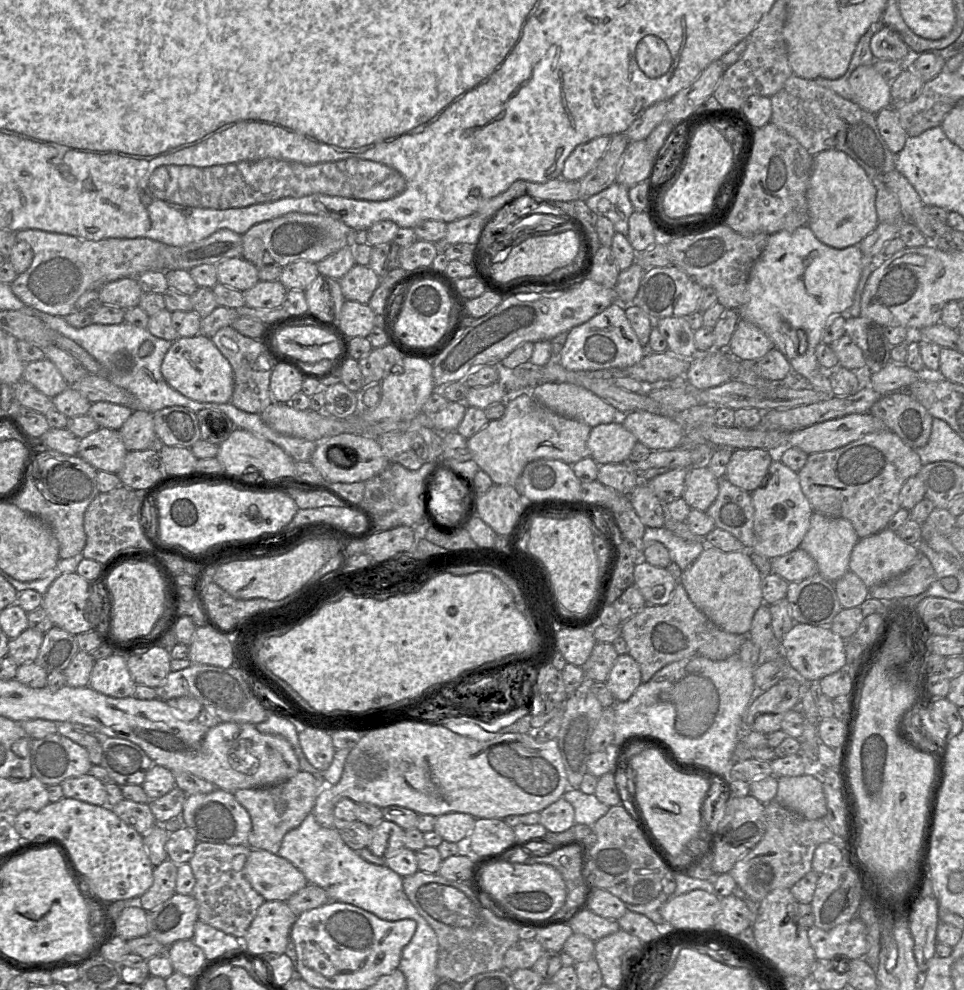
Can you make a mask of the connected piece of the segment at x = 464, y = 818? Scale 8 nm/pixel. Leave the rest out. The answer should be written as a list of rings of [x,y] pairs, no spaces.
[[[450,812],[436,816],[434,831],[446,841],[465,845],[475,821],[476,818],[470,814]]]

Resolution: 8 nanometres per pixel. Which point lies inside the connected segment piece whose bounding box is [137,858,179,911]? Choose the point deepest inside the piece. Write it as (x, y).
(164, 875)

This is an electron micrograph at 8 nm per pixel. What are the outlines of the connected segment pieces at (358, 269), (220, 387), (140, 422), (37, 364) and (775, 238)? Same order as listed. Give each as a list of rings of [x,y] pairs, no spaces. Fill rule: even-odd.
[[[356,263],[339,283],[346,300],[368,304],[380,284],[380,276],[369,265]]]
[[[201,333],[192,337],[178,337],[173,341],[163,359],[161,372],[172,388],[197,402],[224,404],[232,398],[232,366],[212,339]]]
[[[133,410],[119,430],[128,451],[146,450],[156,436],[154,417],[144,410]]]
[[[46,358],[25,364],[22,381],[28,382],[50,399],[68,388],[57,367]]]
[[[808,226],[782,230],[768,236],[767,244],[753,264],[747,284],[747,302],[737,309],[739,319],[759,327],[789,361],[793,372],[804,377],[817,391],[828,391],[828,372],[819,365],[815,349],[832,317],[845,315],[852,306],[863,270],[863,254],[858,246],[832,248],[820,242]]]

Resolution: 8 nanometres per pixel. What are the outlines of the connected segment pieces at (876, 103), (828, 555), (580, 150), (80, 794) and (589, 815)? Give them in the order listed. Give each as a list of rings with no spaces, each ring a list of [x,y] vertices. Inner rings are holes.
[[[873,64],[859,66],[849,77],[852,101],[876,115],[882,109],[891,107],[890,83],[876,71]]]
[[[813,512],[810,518],[810,527],[799,547],[814,559],[818,574],[827,581],[834,583],[849,571],[850,555],[859,539],[849,520]]]
[[[600,136],[576,146],[564,162],[561,177],[567,181],[579,181],[587,175],[603,156],[610,138]]]
[[[91,774],[68,778],[60,783],[64,797],[89,804],[106,805],[105,785]]]
[[[569,788],[563,798],[573,806],[577,824],[593,826],[610,808],[599,801],[595,794],[585,794],[579,788]]]

